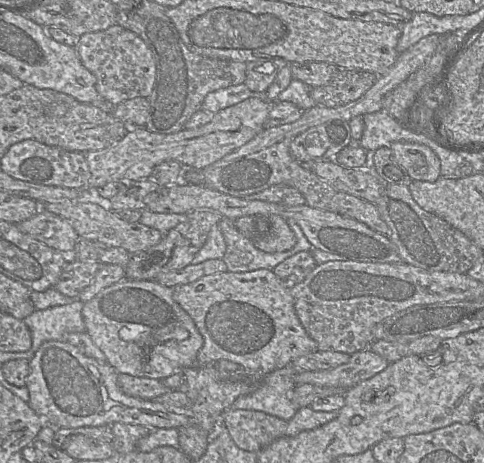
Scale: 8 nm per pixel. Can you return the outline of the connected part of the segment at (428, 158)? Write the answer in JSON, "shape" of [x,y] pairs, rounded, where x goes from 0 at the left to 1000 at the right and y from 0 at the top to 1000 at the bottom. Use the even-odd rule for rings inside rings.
{"shape":[[[826,305],[808,311],[806,320],[851,389],[897,393],[911,380],[909,346],[884,315]]]}

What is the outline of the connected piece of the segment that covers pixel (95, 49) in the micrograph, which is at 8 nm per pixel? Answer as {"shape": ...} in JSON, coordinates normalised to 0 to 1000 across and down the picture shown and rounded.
{"shape":[[[240,52],[211,67],[171,73],[153,104],[169,138],[196,162],[202,201],[233,227],[312,205],[322,175],[322,136],[304,95],[273,67]]]}

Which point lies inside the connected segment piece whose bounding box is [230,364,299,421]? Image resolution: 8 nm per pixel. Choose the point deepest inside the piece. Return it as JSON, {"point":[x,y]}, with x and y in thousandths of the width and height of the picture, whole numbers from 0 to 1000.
{"point":[564,851]}

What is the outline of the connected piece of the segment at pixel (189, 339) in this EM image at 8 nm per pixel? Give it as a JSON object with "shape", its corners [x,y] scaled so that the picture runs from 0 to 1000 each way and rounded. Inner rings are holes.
{"shape":[[[254,603],[171,657],[180,721],[219,767],[223,786],[246,808],[339,821],[364,801],[405,786],[421,732],[395,683],[357,644],[357,622],[316,605]]]}

